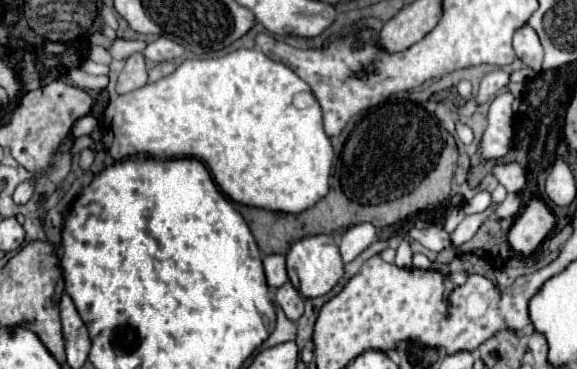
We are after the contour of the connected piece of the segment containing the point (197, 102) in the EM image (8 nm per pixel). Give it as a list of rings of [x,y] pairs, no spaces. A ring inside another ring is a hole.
[[[237,49],[217,59],[183,61],[171,75],[119,95],[115,105],[107,105],[101,119],[101,131],[105,149],[115,161],[137,153],[159,159],[195,157],[203,161],[219,189],[229,199],[243,205],[301,213],[313,207],[329,191],[333,147],[323,131],[319,101],[293,69],[269,59],[257,49]]]

